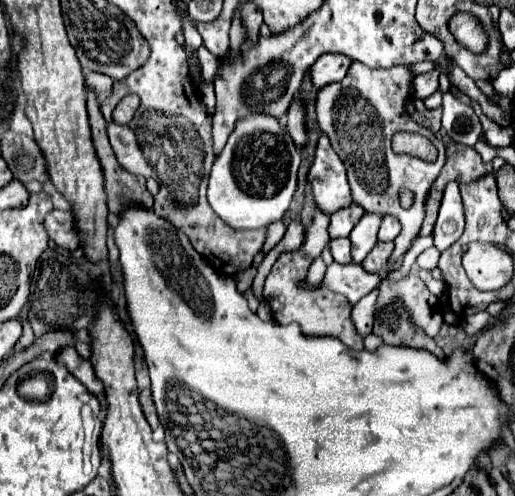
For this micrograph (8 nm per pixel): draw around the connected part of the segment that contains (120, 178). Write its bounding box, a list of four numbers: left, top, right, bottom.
[87,92,153,214]

